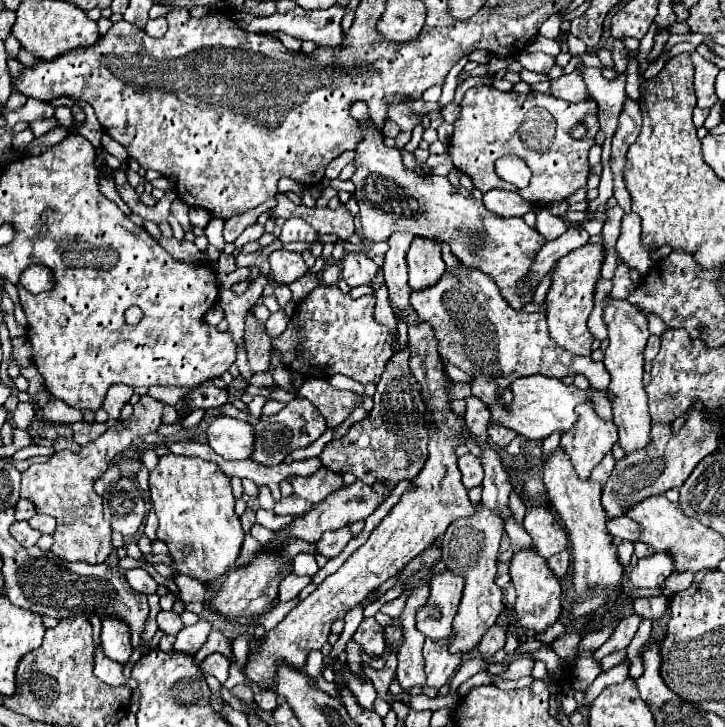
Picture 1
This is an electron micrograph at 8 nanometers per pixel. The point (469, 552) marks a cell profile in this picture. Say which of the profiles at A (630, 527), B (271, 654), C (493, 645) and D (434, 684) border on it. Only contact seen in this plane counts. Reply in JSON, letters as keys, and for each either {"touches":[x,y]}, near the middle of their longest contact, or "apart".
{"A":"apart","B":{"touches":[457,519]},"C":{"touches":[484,634]},"D":{"touches":[454,652]}}

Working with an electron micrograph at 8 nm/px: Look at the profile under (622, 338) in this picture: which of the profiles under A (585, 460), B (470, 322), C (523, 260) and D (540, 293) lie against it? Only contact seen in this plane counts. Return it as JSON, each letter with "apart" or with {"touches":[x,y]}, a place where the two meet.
{"A":{"touches":[617,430]},"B":{"touches":[608,373]},"C":"apart","D":"apart"}

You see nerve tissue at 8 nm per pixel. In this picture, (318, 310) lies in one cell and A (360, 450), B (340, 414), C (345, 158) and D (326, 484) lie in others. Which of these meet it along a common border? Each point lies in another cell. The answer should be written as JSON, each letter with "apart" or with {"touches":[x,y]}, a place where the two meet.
{"A":{"touches":[384,368]},"B":{"touches":[316,377]},"C":"apart","D":"apart"}

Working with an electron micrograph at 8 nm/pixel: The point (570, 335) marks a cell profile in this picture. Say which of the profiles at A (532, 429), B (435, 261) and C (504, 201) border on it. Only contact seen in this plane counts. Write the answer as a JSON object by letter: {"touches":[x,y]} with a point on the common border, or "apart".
{"A":"apart","B":"apart","C":"apart"}

